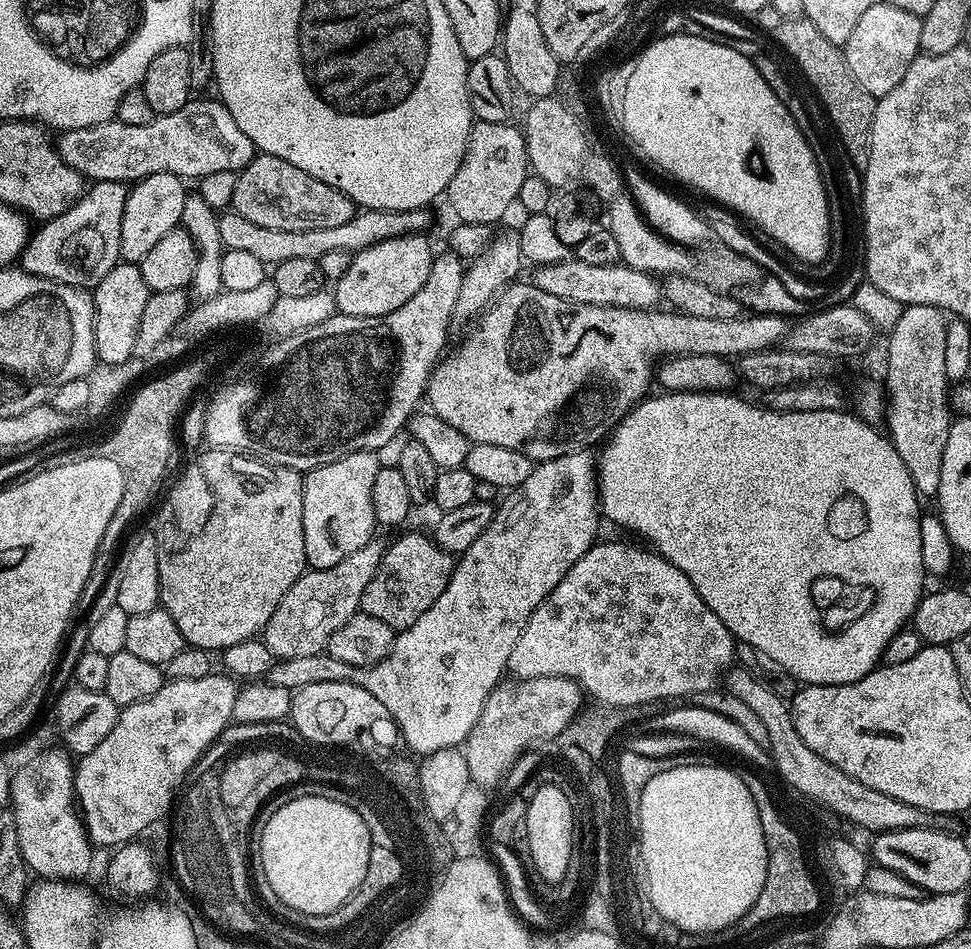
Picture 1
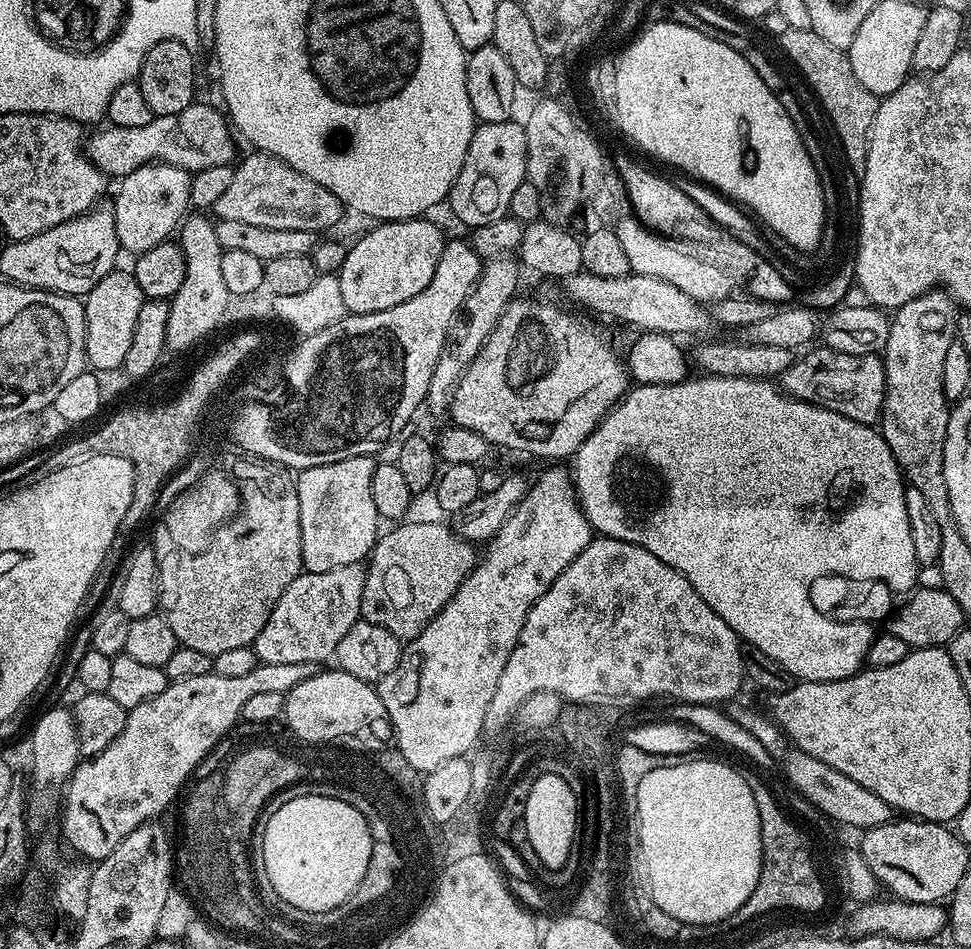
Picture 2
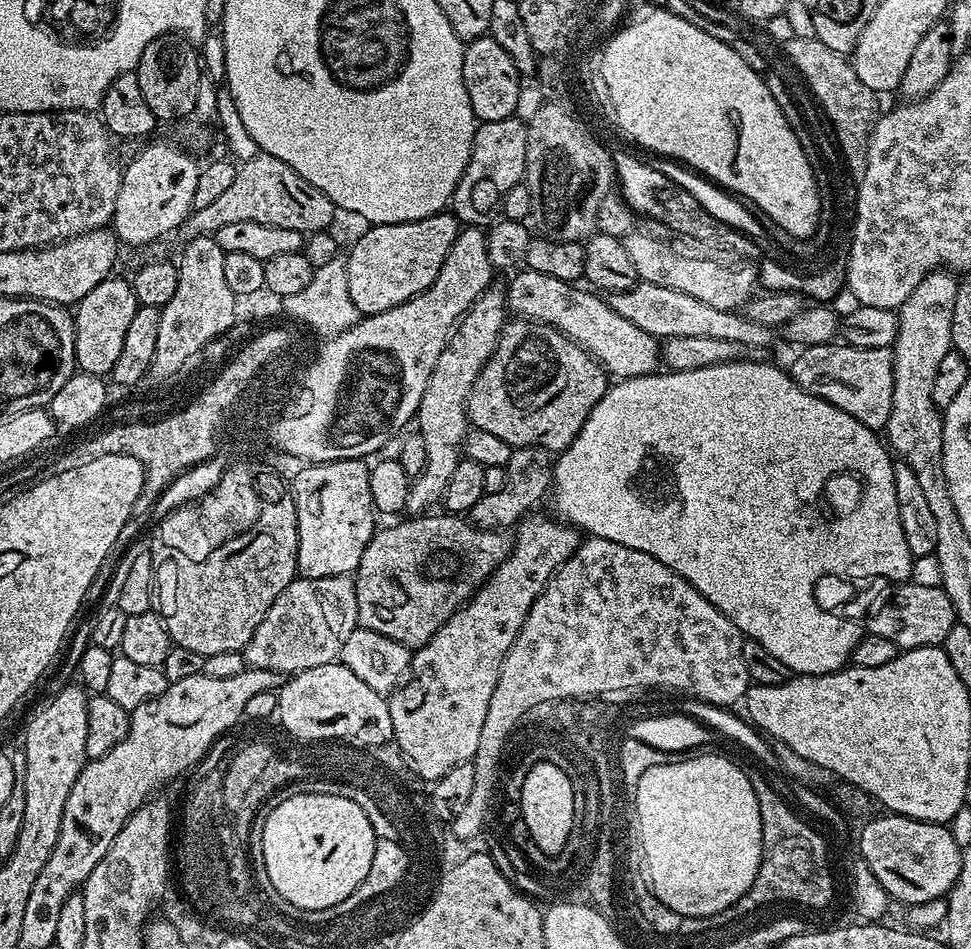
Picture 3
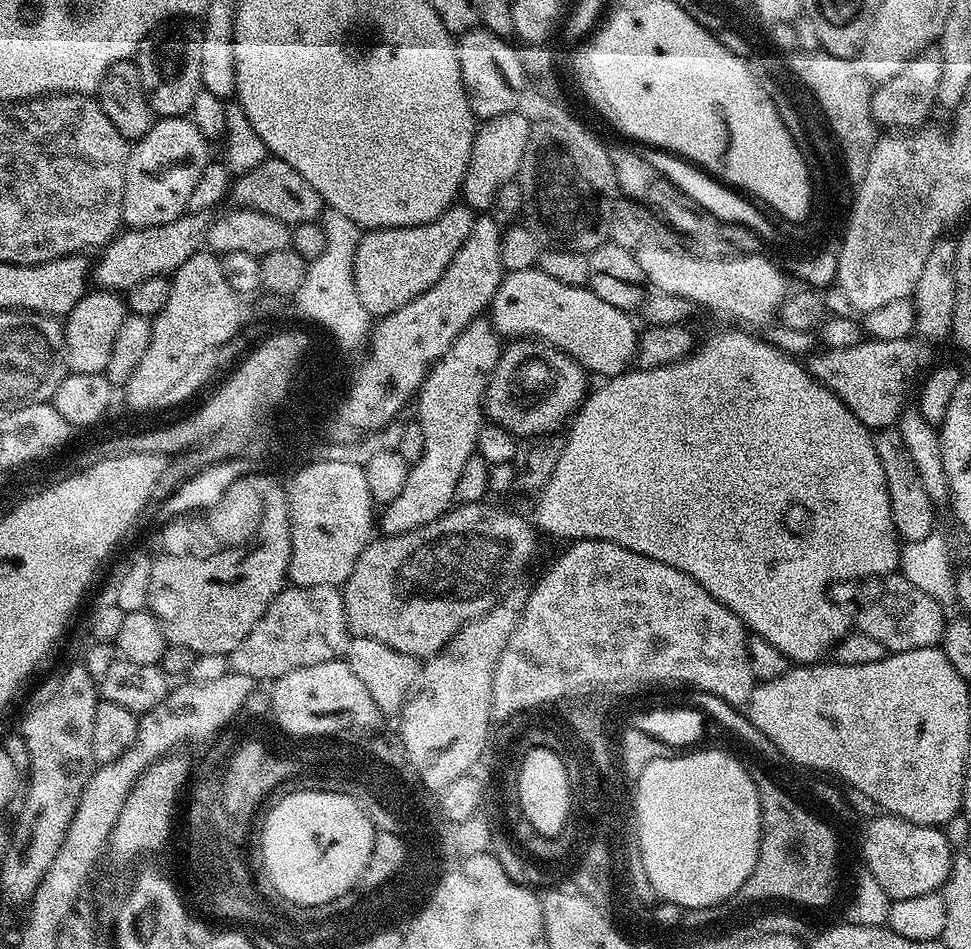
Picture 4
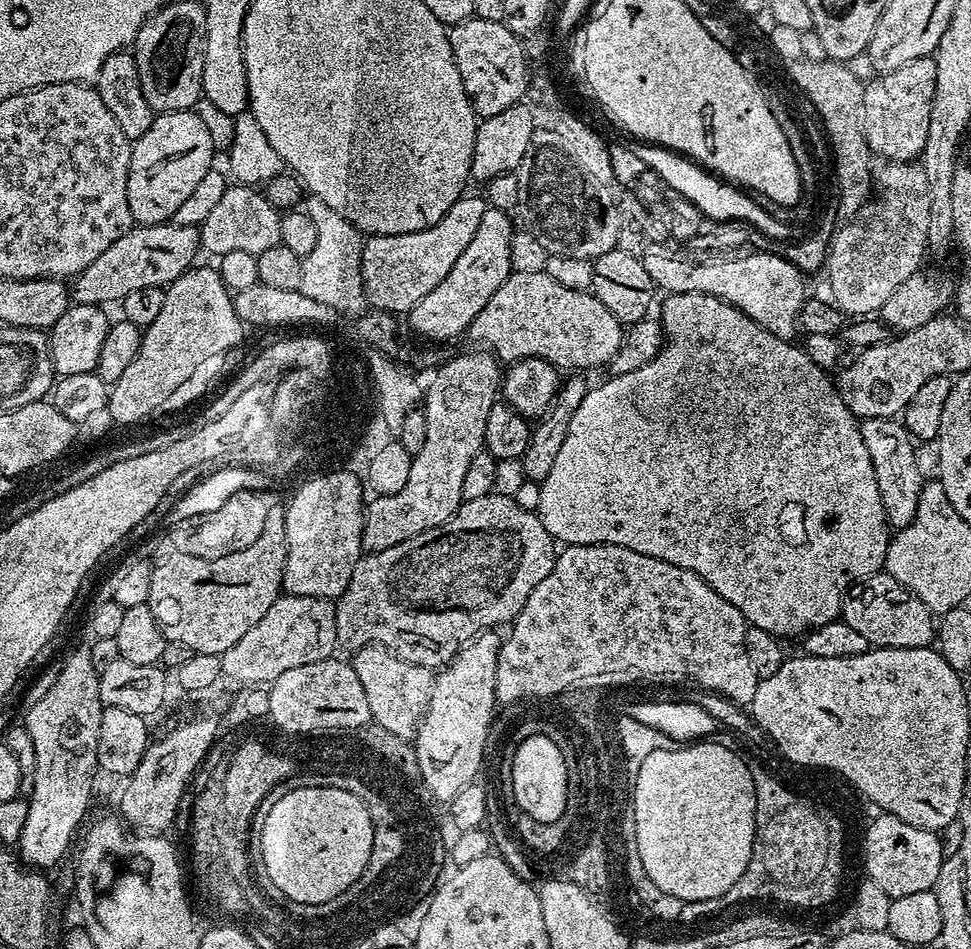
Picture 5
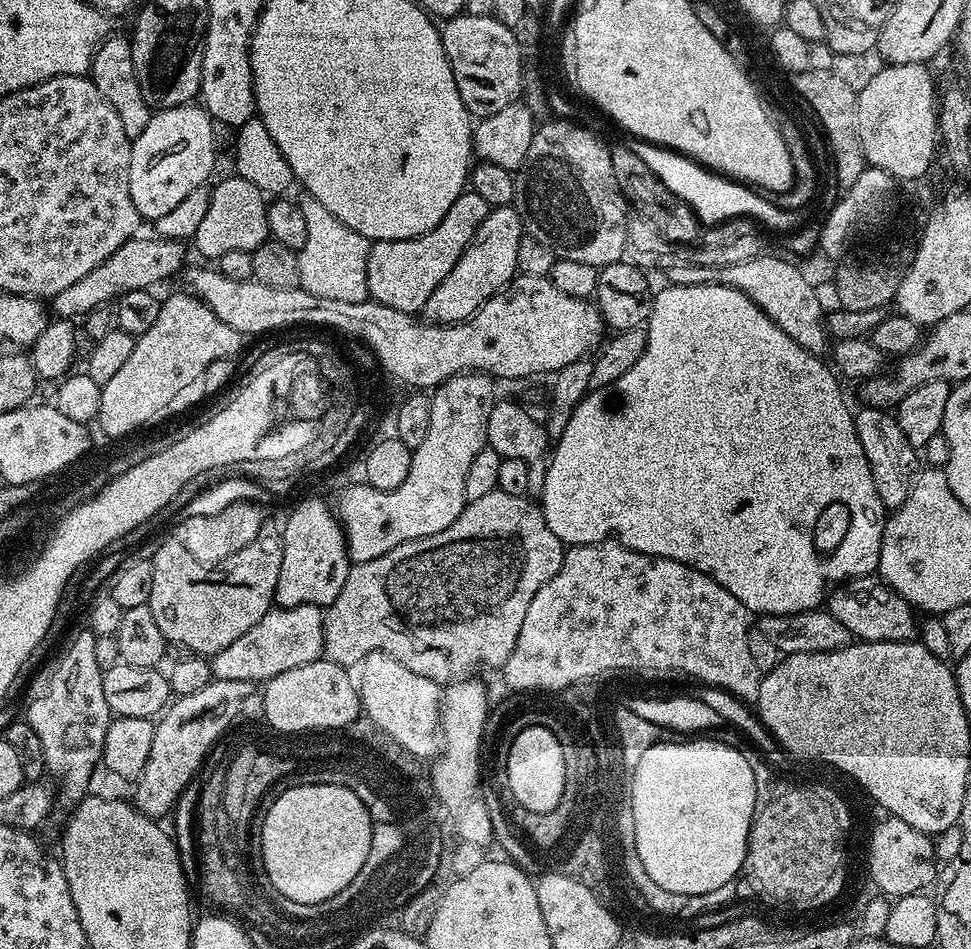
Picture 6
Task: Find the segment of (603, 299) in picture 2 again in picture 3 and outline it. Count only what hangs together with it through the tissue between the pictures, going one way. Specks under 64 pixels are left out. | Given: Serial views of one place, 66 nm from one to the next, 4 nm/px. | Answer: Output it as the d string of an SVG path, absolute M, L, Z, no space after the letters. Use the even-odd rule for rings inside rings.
M638 282L630 290L625 292L614 292L607 297L608 304L615 312L622 314L626 322L634 322L638 330L646 330L646 334L657 338L667 338L669 336L682 336L684 338L723 338L726 342L742 342L742 346L750 348L771 349L770 346L778 340L777 329L770 326L762 326L762 322L750 322L743 313L736 310L717 310L716 307L708 305L706 302L698 302L698 298L690 298L690 294L684 294L678 290L670 290L666 286L657 284L646 284Z

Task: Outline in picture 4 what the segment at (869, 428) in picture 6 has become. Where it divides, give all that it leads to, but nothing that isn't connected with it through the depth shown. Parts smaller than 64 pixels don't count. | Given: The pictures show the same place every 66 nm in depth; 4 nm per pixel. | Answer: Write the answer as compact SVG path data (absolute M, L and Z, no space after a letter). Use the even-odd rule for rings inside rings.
M899 427L881 428L873 435L872 445L878 450L882 470L886 473L886 490L890 490L890 518L894 518L894 530L904 544L922 542L934 531L937 509L930 502L930 494L922 487L922 477L918 475L918 466L902 442Z

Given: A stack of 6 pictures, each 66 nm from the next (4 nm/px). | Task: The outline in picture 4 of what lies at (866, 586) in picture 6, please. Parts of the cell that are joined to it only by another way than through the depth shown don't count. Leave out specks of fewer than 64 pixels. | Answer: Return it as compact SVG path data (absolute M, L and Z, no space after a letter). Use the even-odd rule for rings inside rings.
M889 574L879 584L880 593L873 600L866 601L854 615L858 631L882 642L889 653L937 647L946 623L945 605L926 594L926 590L918 590L918 586L902 574Z

